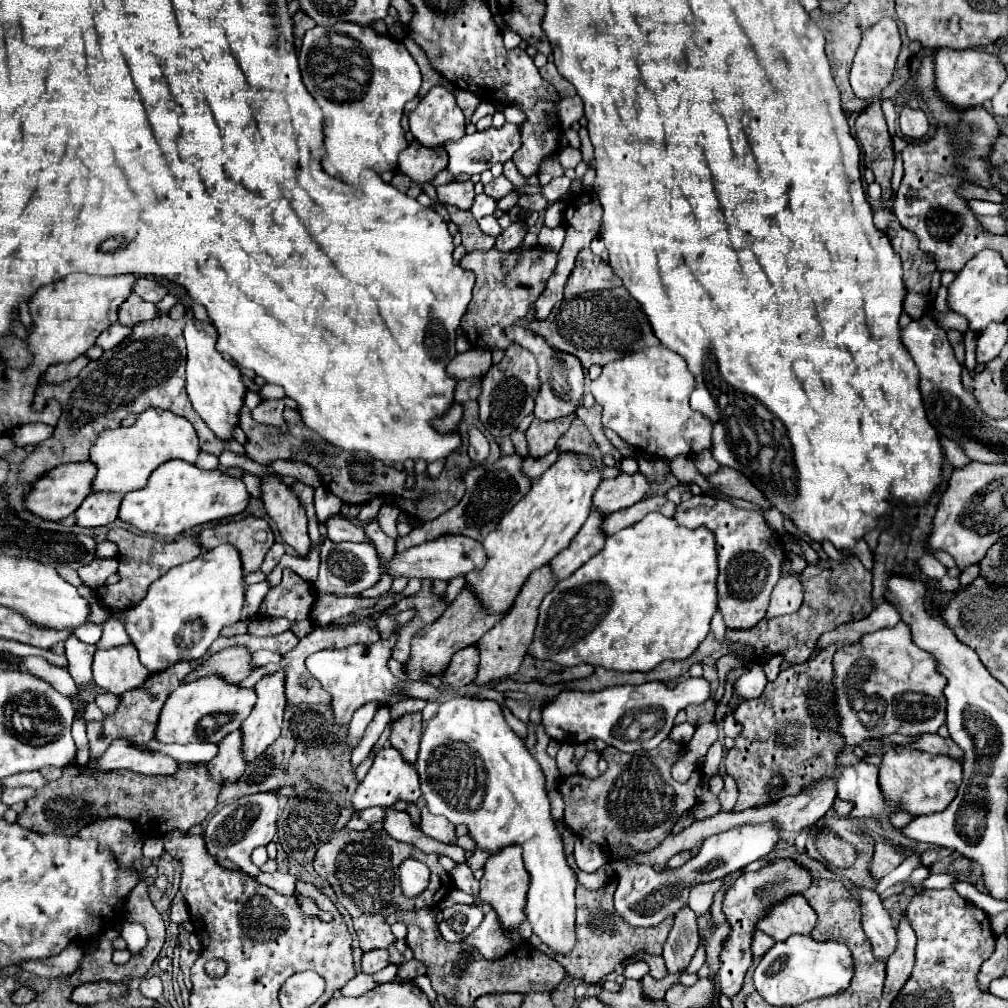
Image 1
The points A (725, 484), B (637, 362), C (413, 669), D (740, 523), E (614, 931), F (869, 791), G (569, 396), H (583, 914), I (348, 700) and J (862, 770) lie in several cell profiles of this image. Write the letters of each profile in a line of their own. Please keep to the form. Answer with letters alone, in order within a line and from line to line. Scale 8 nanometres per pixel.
A
B
C
D
E H
F J
G
I

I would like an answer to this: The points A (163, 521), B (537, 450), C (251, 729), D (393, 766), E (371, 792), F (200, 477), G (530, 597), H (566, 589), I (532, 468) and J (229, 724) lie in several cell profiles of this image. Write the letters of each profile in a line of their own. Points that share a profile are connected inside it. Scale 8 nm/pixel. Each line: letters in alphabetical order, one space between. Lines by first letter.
A F
B
C
D E
G
H
I
J

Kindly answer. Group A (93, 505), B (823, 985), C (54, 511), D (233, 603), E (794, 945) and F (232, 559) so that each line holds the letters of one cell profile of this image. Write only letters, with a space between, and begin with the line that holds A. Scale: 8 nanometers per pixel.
A
B E
C
D F

